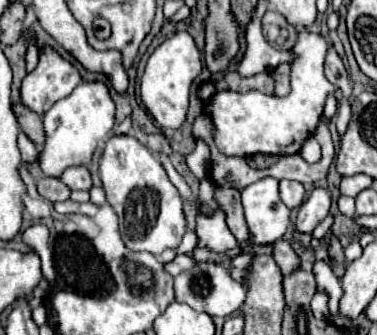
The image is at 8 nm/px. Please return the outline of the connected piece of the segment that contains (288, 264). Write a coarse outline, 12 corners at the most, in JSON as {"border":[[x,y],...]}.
{"border":[[283,238],[271,242],[271,254],[283,274],[299,266],[297,252]]}

